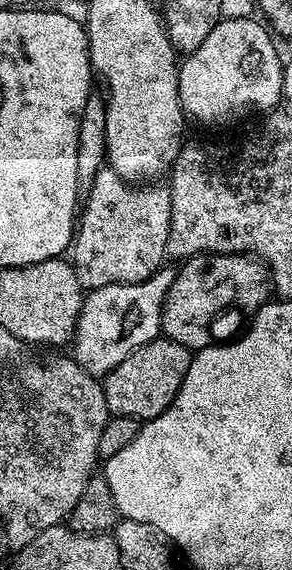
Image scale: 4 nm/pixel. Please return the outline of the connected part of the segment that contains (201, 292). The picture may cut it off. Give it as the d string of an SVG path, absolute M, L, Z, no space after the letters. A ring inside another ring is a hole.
M198 254L176 270L176 278L164 297L160 317L163 337L178 340L190 351L206 348L213 341L212 321L227 306L245 306L255 312L269 301L273 293L268 267L255 256L248 254Z

